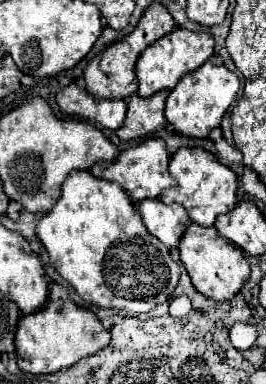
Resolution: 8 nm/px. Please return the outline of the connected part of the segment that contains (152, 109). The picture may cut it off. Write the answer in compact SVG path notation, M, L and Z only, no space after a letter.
M161 90L149 98L141 98L141 96L133 94L127 104L127 118L125 118L123 126L117 130L119 140L121 142L139 140L139 138L151 134L153 130L163 128L165 126L163 108L165 108L167 96L169 96L167 90Z

